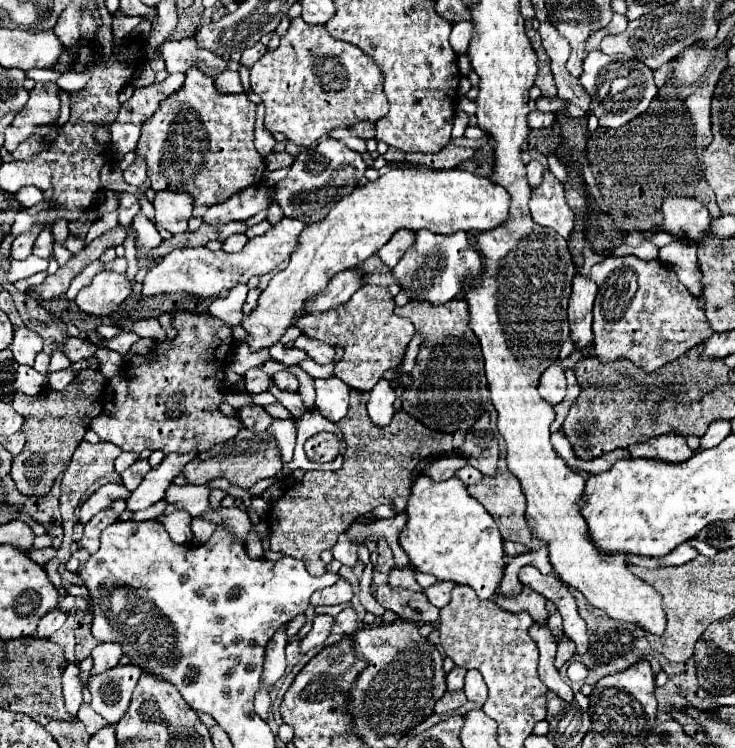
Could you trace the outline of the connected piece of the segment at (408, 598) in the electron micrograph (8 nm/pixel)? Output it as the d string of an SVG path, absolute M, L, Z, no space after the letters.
M379 542L379 562L373 572L373 584L371 590L375 592L377 602L385 610L393 610L401 614L405 620L419 622L419 624L437 624L439 620L439 608L433 606L423 592L411 592L411 590L401 590L401 592L391 592L387 586L387 574L393 568L393 554L387 542Z

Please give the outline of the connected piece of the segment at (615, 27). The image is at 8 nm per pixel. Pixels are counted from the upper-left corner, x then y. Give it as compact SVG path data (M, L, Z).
M613 12L611 22L609 22L607 26L603 26L599 32L601 32L601 34L621 34L621 32L625 30L625 26L627 26L625 16L623 16L623 14L615 14L615 12Z

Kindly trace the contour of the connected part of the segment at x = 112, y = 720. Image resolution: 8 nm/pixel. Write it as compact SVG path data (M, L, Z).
M115 666L89 680L89 692L93 696L91 706L109 724L117 724L131 702L141 672L137 666Z

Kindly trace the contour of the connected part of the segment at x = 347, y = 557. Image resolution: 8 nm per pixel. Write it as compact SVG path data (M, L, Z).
M347 534L339 536L339 542L333 546L331 552L333 552L333 558L339 560L341 564L355 566L359 562L359 558L357 558L357 546L355 546L355 542L351 542L347 538Z

